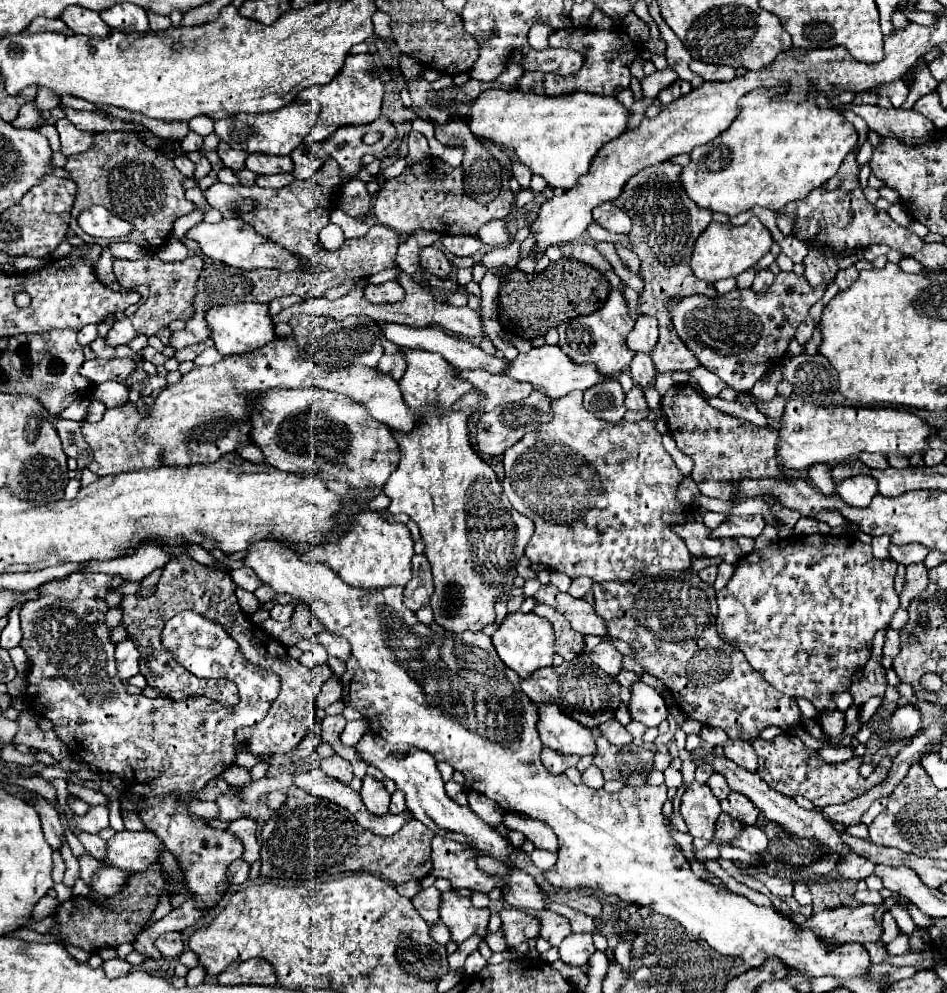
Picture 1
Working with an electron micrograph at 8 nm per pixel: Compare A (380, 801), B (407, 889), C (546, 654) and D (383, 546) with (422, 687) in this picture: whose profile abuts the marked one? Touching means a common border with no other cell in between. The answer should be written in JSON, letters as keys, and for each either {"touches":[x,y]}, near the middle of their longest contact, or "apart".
{"A":"apart","B":"apart","C":{"touches":[504,662]},"D":{"touches":[344,580]}}

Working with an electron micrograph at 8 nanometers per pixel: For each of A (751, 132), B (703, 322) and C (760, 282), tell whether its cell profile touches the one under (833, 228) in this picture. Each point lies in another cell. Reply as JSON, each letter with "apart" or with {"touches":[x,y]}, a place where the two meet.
{"A":{"touches":[820,185]},"B":{"touches":[811,284]},"C":"apart"}

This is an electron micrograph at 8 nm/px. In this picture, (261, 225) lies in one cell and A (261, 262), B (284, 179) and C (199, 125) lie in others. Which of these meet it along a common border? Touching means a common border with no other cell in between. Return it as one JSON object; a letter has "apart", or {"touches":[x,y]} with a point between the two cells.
{"A":{"touches":[261,234]},"B":{"touches":[274,187]},"C":"apart"}

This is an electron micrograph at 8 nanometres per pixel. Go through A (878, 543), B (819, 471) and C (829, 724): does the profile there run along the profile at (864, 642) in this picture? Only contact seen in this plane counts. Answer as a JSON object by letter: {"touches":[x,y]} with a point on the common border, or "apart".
{"A":{"touches":[875,556]},"B":"apart","C":{"touches":[827,710]}}

